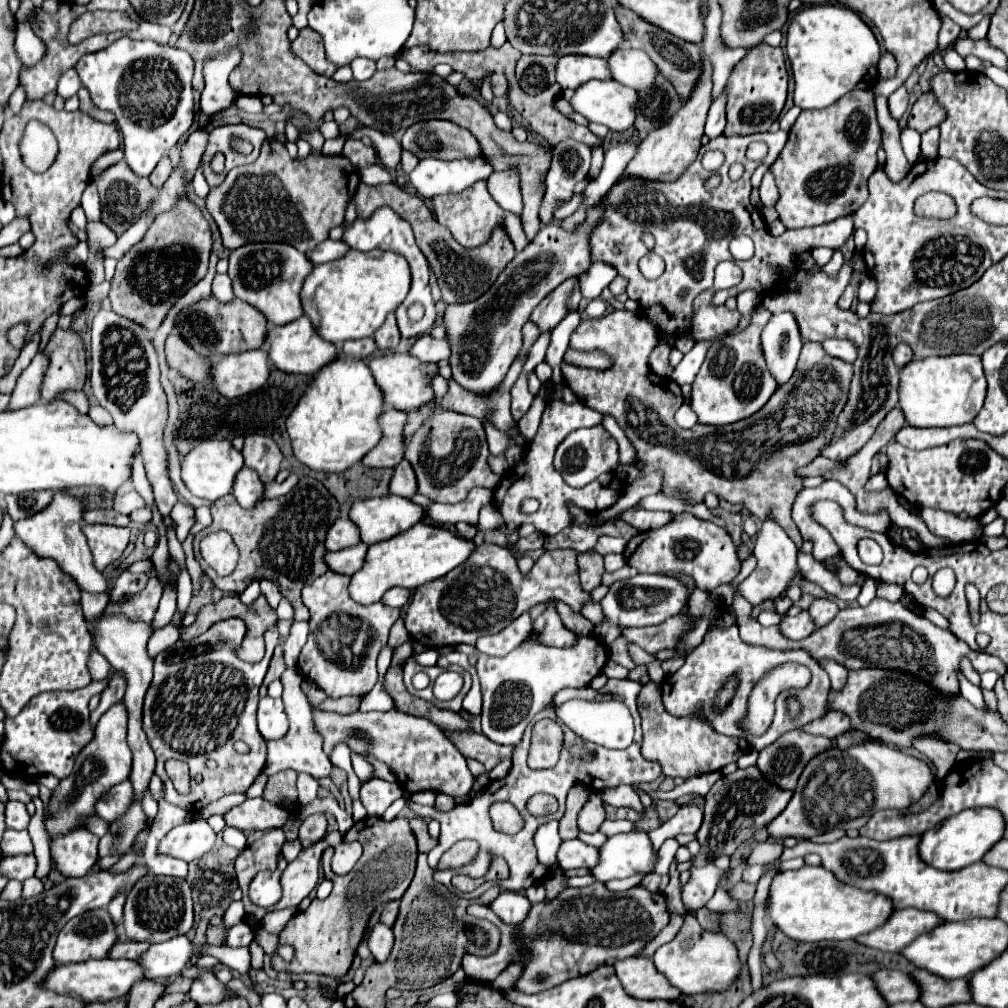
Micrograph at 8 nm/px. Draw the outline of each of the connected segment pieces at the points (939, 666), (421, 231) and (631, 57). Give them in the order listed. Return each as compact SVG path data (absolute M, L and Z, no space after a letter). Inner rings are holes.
M735 596L733 600L733 608L737 614L737 624L739 624L739 632L741 632L741 640L753 646L763 646L763 648L771 648L771 650L797 650L803 648L805 652L809 652L811 658L815 658L817 662L831 658L835 662L839 662L841 666L845 666L847 670L859 670L859 668L899 668L901 672L911 672L911 676L919 676L919 680L927 680L927 684L931 684L931 688L935 692L941 692L943 696L959 696L959 674L961 674L961 660L969 658L975 672L983 674L987 670L993 672L1007 672L1005 664L991 654L971 650L963 640L959 640L955 634L951 634L949 630L941 630L939 626L935 626L933 622L925 620L923 616L913 614L903 602L891 604L887 600L875 598L867 608L845 608L841 610L835 620L831 620L831 624L825 624L823 628L817 628L813 634L809 634L807 638L795 642L795 640L787 640L781 632L779 626L769 626L763 628L757 620L749 620L749 602L743 596ZM891 624L899 624L897 630L879 630L883 626L891 626Z
M359 184L357 192L355 192L355 206L357 206L359 218L371 216L371 212L379 210L381 206L391 206L399 216L403 216L411 224L417 246L421 248L421 252L425 254L425 258L429 260L429 264L435 270L445 304L463 304L463 302L471 302L471 300L479 298L493 286L493 282L503 272L503 268L511 262L511 258L515 258L515 248L513 248L511 240L507 238L507 234L503 232L503 228L495 228L495 232L487 244L477 246L477 248L463 248L449 234L449 230L431 216L431 210L423 204L421 198L407 194L397 184L379 184L379 186Z
M633 48L615 50L609 56L609 66L617 82L635 90L651 88L651 84L655 84L655 78L659 74L655 64L651 64L647 52L633 50Z

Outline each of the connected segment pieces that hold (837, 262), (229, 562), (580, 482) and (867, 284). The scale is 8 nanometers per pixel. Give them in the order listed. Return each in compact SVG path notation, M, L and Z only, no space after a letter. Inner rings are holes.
M835 250L829 263L822 267L822 271L829 274L829 276L837 276L837 272L839 268L841 268L843 262L844 257L842 253L839 250Z
M213 532L201 540L201 556L215 572L231 572L237 565L239 550L231 536Z
M599 424L593 428L583 428L583 430L575 430L571 432L557 450L557 460L555 460L555 468L559 470L559 474L563 476L563 480L573 486L573 488L583 488L589 482L593 482L595 478L599 478L603 472L613 472L619 464L619 446L615 442L615 438Z
M873 278L863 280L863 284L859 286L859 292L857 292L857 298L863 302L871 302L875 298L875 280Z

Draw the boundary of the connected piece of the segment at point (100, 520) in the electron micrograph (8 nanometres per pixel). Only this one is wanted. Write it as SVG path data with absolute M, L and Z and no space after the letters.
M89 510L83 514L87 524L113 524L113 526L127 526L129 516L113 512L113 510Z

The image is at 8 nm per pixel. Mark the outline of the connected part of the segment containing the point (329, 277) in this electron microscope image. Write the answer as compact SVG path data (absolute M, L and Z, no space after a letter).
M349 250L337 262L313 266L313 272L301 288L301 302L319 336L339 346L351 338L373 336L387 314L395 312L395 308L405 300L409 288L411 272L403 256L385 250Z

